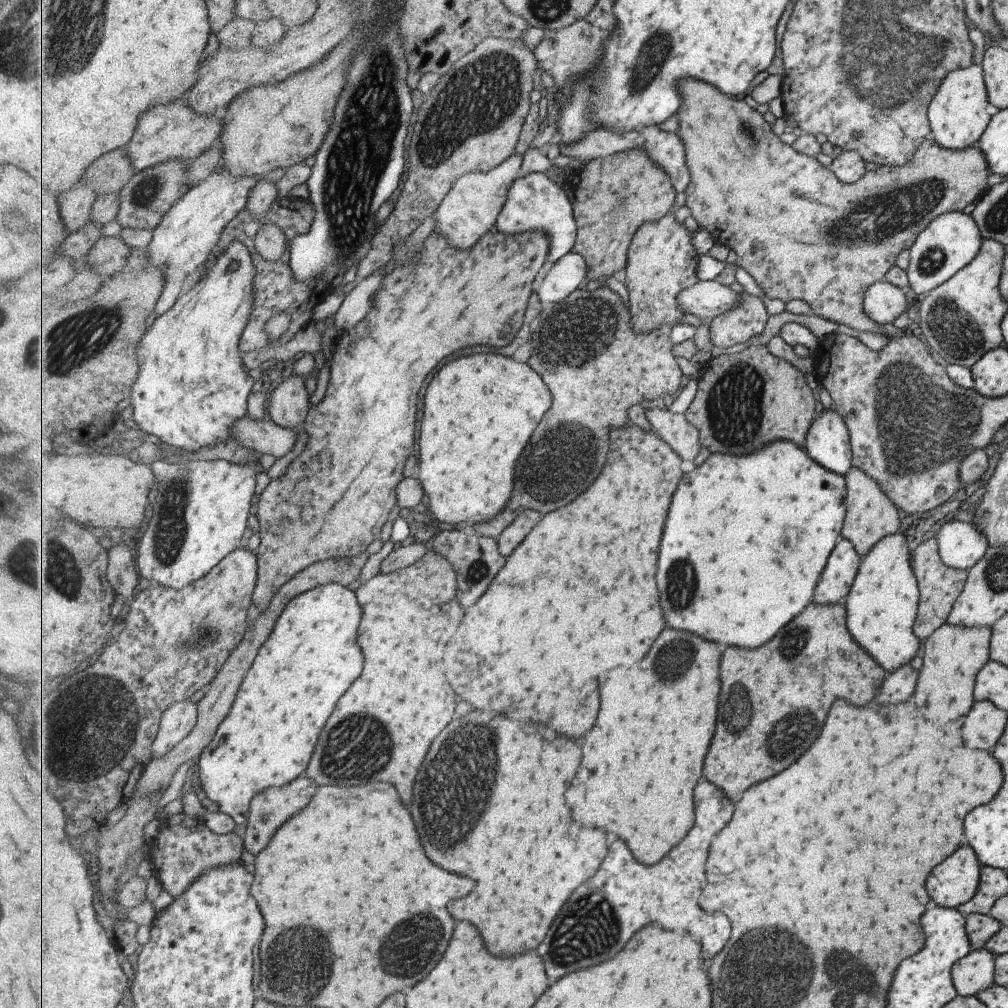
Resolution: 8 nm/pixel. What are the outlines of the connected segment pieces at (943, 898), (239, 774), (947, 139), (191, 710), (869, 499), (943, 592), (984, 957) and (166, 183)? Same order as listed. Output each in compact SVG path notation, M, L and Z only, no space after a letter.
M959 846L927 876L927 894L937 906L956 908L978 888L980 864L969 846Z
M324 584L301 593L281 613L273 634L255 658L229 716L219 724L196 766L206 797L217 805L219 811L232 816L236 824L247 824L251 800L259 792L297 780L311 764L329 716L351 684L363 674L365 654L357 642L361 618L363 608L357 602L355 591L342 584Z
M980 64L953 69L943 76L927 106L929 139L947 150L963 150L974 146L985 130L990 116L987 114L987 93Z
M175 702L162 715L158 736L151 748L151 760L165 756L193 732L198 721L198 703Z
M851 468L846 474L846 522L843 523L842 536L849 540L862 558L875 546L883 536L895 534L899 530L899 519L902 516L890 499L882 492L877 482L867 476L862 469Z
M931 534L924 537L913 550L911 568L913 568L912 571L917 583L919 599L912 629L918 640L924 642L932 632L935 632L939 626L946 622L951 607L963 588L966 571L943 564L938 555L936 540Z
M983 947L970 950L955 961L950 970L951 984L961 996L974 996L993 983L994 955Z
M171 160L132 175L131 180L118 192L119 224L122 227L155 230L176 201L179 201L189 190L187 178L189 178L189 162L183 162L183 160Z

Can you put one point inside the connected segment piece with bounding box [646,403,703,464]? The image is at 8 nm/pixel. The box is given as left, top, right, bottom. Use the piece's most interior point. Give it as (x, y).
(675, 428)

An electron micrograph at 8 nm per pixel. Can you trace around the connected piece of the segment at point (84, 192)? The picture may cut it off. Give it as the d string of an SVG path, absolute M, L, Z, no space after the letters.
M84 182L81 188L75 188L71 192L65 192L58 196L67 232L77 232L90 223L91 210L93 210L93 204L97 200L97 194L93 192L93 189L95 187L86 185Z

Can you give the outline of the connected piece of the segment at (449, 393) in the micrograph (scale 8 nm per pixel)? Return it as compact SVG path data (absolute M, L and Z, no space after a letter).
M481 352L463 356L449 362L435 376L425 394L419 480L427 492L431 511L442 524L447 527L483 524L502 514L515 490L519 458L535 440L535 432L547 420L551 406L551 390L541 376L529 364L501 354Z

